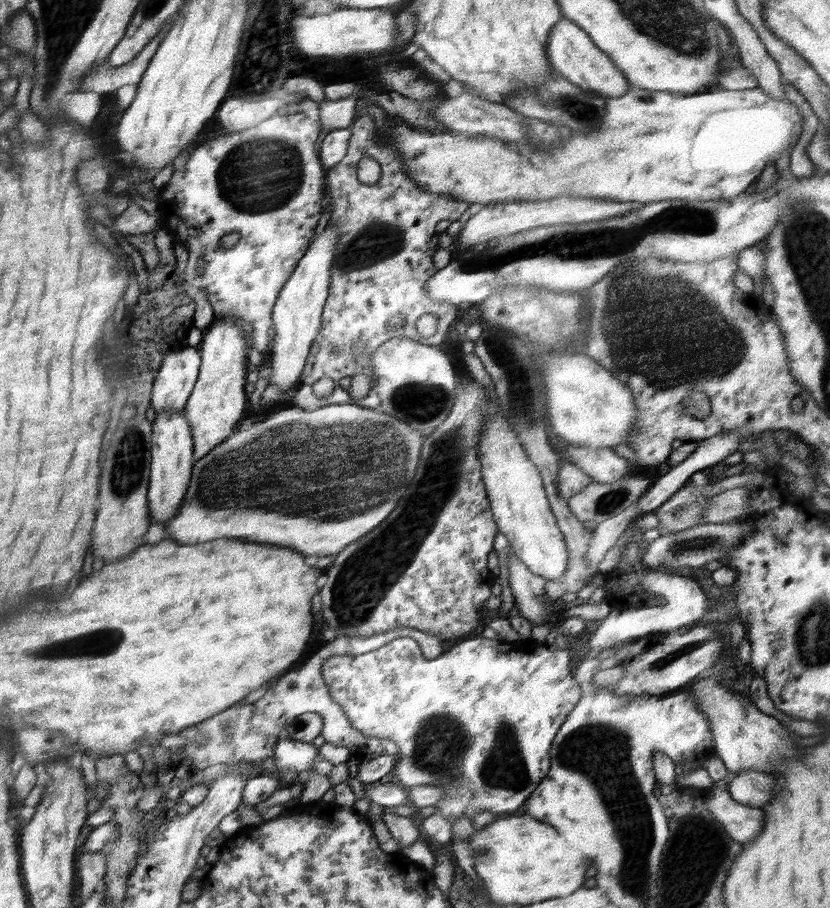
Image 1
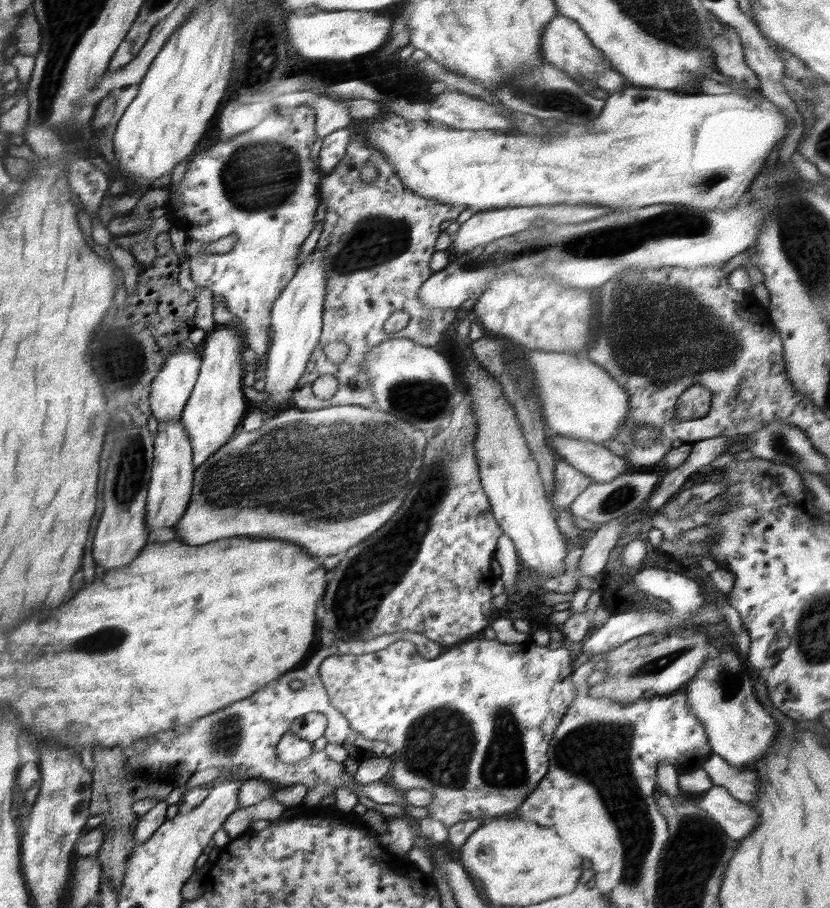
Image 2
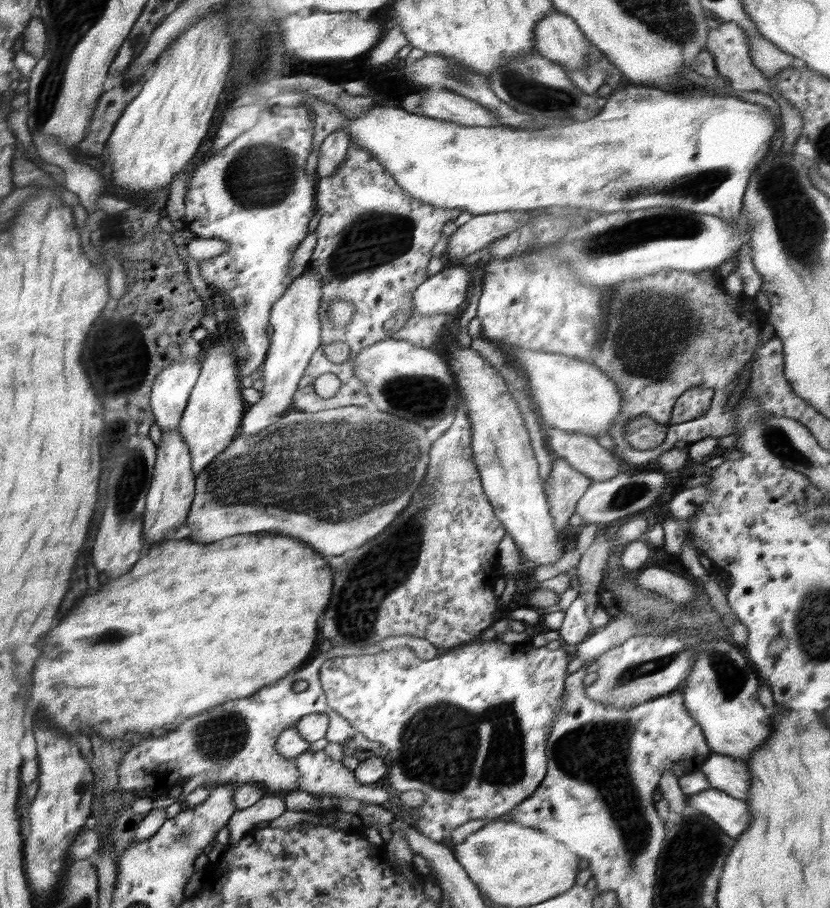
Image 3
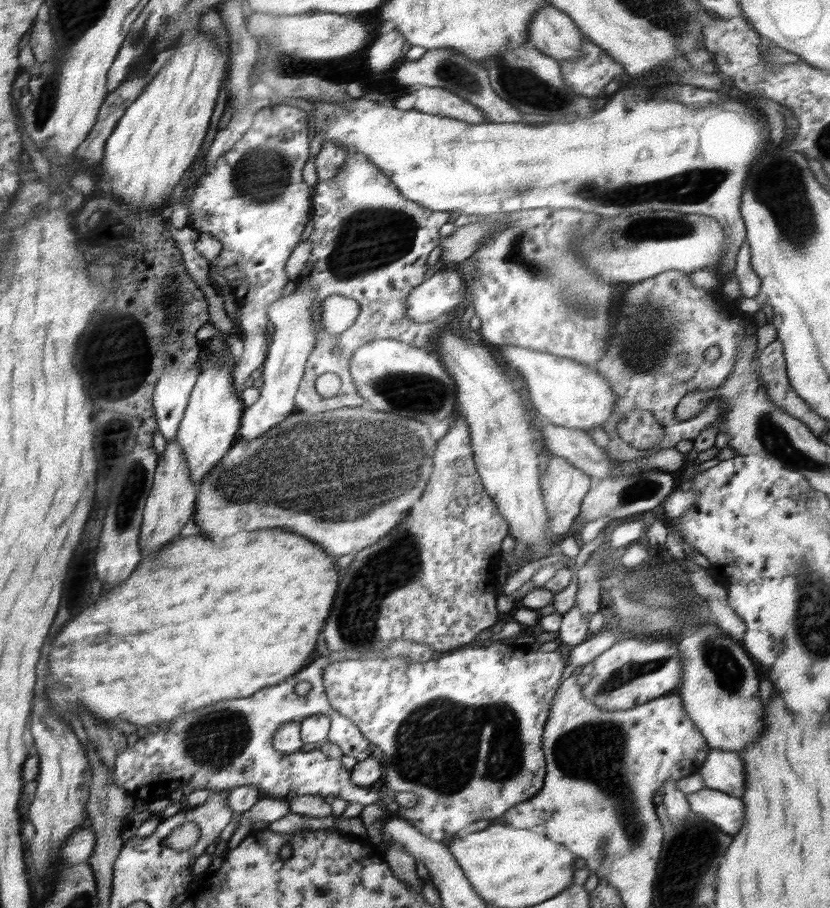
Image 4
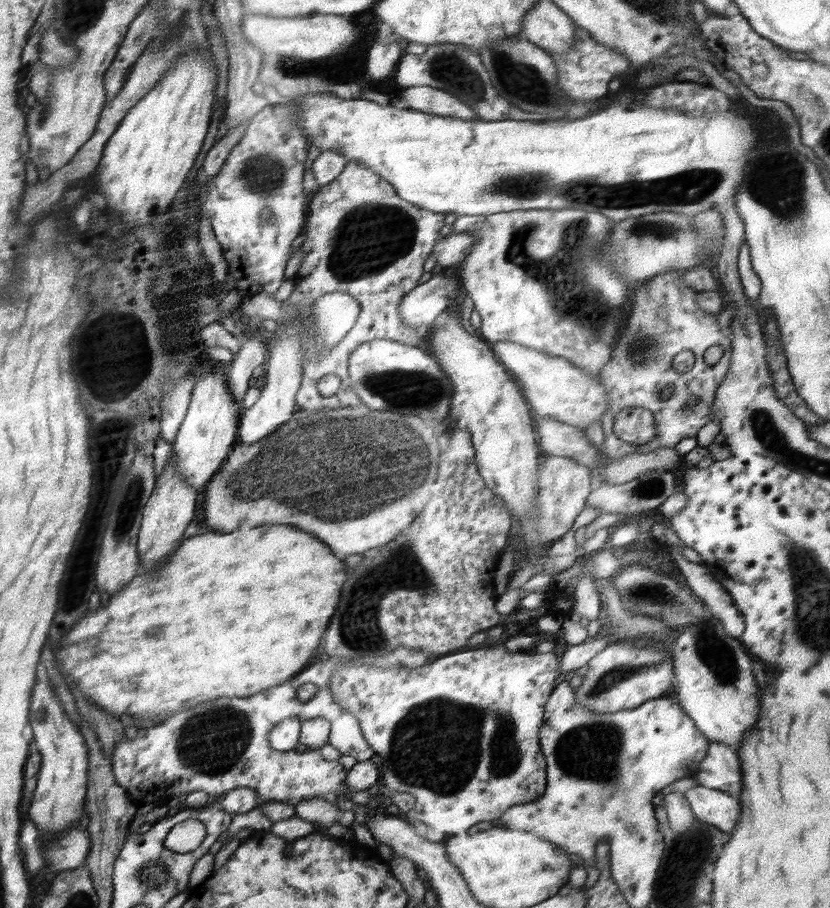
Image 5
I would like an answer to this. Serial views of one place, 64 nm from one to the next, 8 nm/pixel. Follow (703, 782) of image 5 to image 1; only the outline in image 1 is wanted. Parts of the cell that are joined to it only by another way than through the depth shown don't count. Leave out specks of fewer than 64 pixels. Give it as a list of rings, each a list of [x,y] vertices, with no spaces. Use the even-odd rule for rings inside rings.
[[[711,756],[709,760],[705,760],[705,770],[707,770],[709,780],[713,780],[713,784],[719,782],[719,780],[729,778],[731,780],[727,784],[729,796],[733,798],[733,802],[749,806],[749,808],[763,808],[775,792],[771,774],[745,772],[745,774],[731,776],[729,770],[725,768],[725,764],[721,762],[721,758]]]

